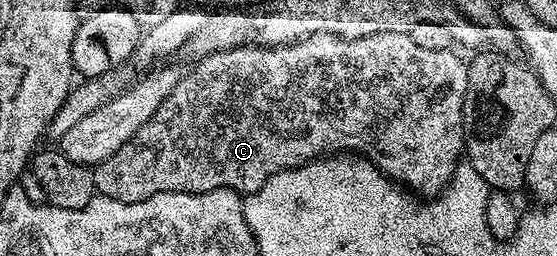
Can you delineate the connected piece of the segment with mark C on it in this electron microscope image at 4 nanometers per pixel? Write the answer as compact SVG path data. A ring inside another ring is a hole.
M382 33L381 35L365 35L365 39L346 41L344 37L325 35L309 35L291 45L242 45L239 49L230 49L221 53L206 54L198 62L192 73L184 72L179 78L177 87L157 107L153 119L117 151L117 155L109 155L109 159L94 166L95 191L100 197L117 199L121 203L137 203L149 199L158 193L204 193L218 189L232 189L234 193L246 195L255 193L273 175L286 169L296 169L317 161L328 155L358 155L372 161L392 181L406 187L412 194L423 199L438 197L447 188L455 168L461 163L465 153L463 143L463 100L467 90L468 62L462 61L451 49L428 51L417 47L406 33Z

